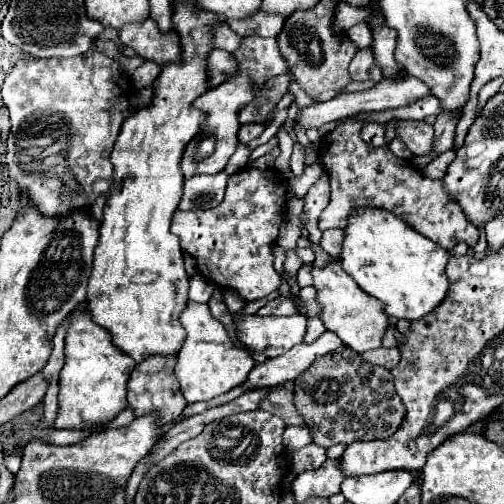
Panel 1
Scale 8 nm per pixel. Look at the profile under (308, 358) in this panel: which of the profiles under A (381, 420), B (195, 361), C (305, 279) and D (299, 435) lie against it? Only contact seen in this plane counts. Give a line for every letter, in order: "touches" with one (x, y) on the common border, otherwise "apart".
A: touches (316, 359)
B: touches (246, 379)
C: apart
D: apart

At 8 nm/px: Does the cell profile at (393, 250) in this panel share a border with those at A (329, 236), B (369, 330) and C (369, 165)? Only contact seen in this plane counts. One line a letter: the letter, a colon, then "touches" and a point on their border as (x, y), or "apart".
A: touches (341, 243)
B: touches (362, 290)
C: touches (402, 219)

